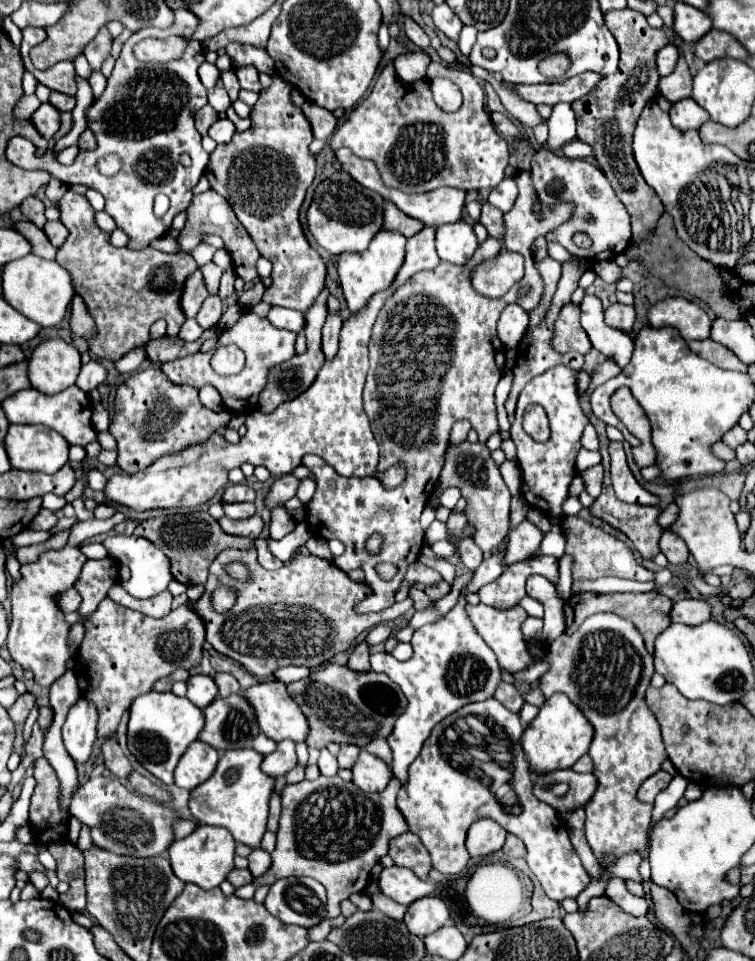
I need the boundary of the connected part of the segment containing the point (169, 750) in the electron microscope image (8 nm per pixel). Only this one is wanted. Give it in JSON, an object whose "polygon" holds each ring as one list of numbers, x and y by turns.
{"polygon":[[145,693,139,695,129,709,129,731,127,731,127,747,137,757,137,761,159,781,171,785,173,769,179,757,185,753,187,745,197,739,203,729,205,717,199,707,189,703,187,697,177,697,173,693]]}

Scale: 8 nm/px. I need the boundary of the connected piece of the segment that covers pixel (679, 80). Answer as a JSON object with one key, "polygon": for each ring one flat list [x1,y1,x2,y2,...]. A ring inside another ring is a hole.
{"polygon":[[683,55,677,63,677,69,671,75,661,77,659,93,663,97,667,97,671,103,675,103,679,99,685,99,685,97,691,97,691,73,687,69,687,63,685,63]]}

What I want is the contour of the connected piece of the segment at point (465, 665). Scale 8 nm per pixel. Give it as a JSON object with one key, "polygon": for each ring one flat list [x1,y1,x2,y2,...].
{"polygon":[[503,549,494,553,489,559,483,560,474,572,471,581,467,583,467,587,461,591,457,605,443,619,429,623,413,633,413,639,411,639,411,645,415,649,413,659,397,661,389,653,371,655,371,669,391,677,403,689,403,693,407,697,407,707,399,715,391,735,387,737,387,743,393,751,393,763,391,763,393,775,402,785,407,779,407,767,419,755,423,741,429,737,435,723,439,723,447,715,455,713,463,705,491,699,493,691,501,683,501,667,499,667,493,651,485,645,485,641,481,639,481,635,477,633,477,629,473,627,473,623,465,611,467,595,477,593,483,585,495,581,503,573,501,555,503,555]]}

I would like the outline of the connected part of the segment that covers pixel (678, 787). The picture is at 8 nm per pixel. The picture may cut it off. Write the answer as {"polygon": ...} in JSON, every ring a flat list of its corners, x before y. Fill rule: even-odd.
{"polygon":[[675,775,673,781,669,783,669,787,665,791,661,791,655,799,655,805,653,805,653,815,651,815,651,825,649,825,649,831,647,831,647,837,651,837,651,831,653,831,653,825,659,823,659,819,673,807,677,807,677,801,683,797,685,789,687,789,689,781,683,777,683,775]]}

